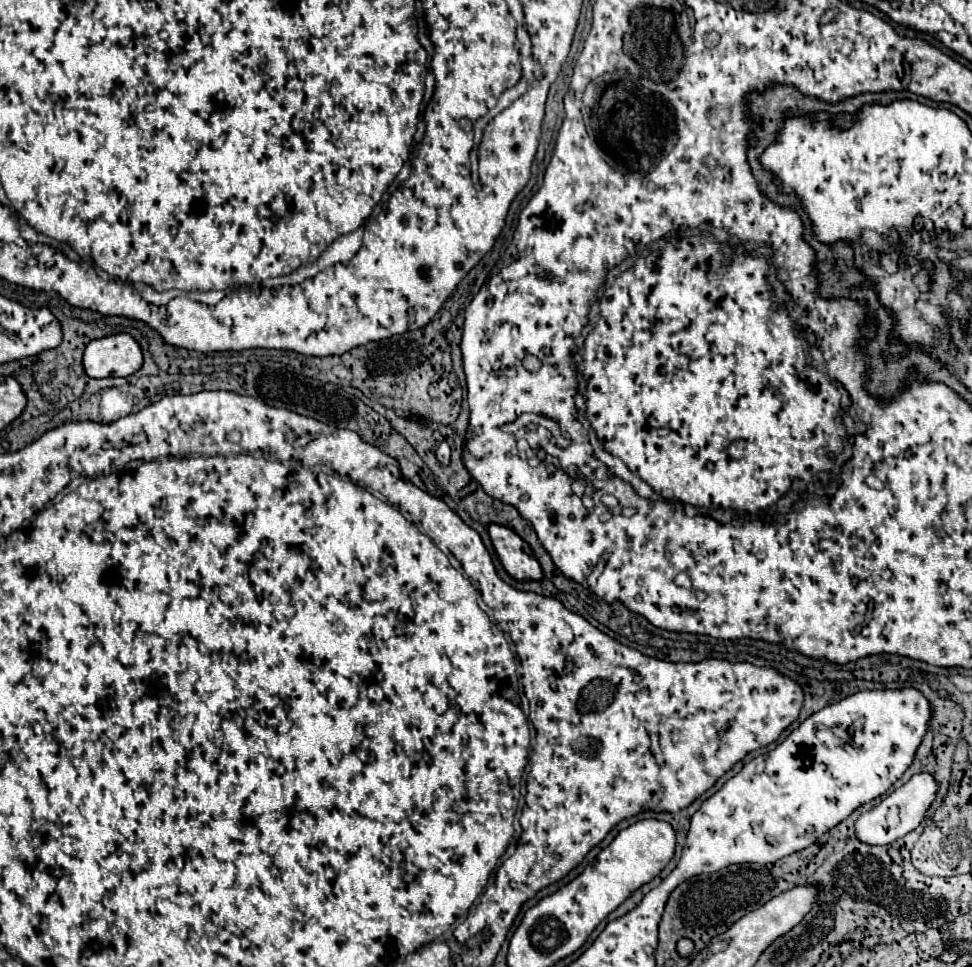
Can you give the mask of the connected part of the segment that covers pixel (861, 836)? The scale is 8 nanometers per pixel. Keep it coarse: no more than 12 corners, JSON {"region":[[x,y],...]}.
{"region":[[915,773],[855,823],[869,845],[889,845],[925,819],[939,783]]}

